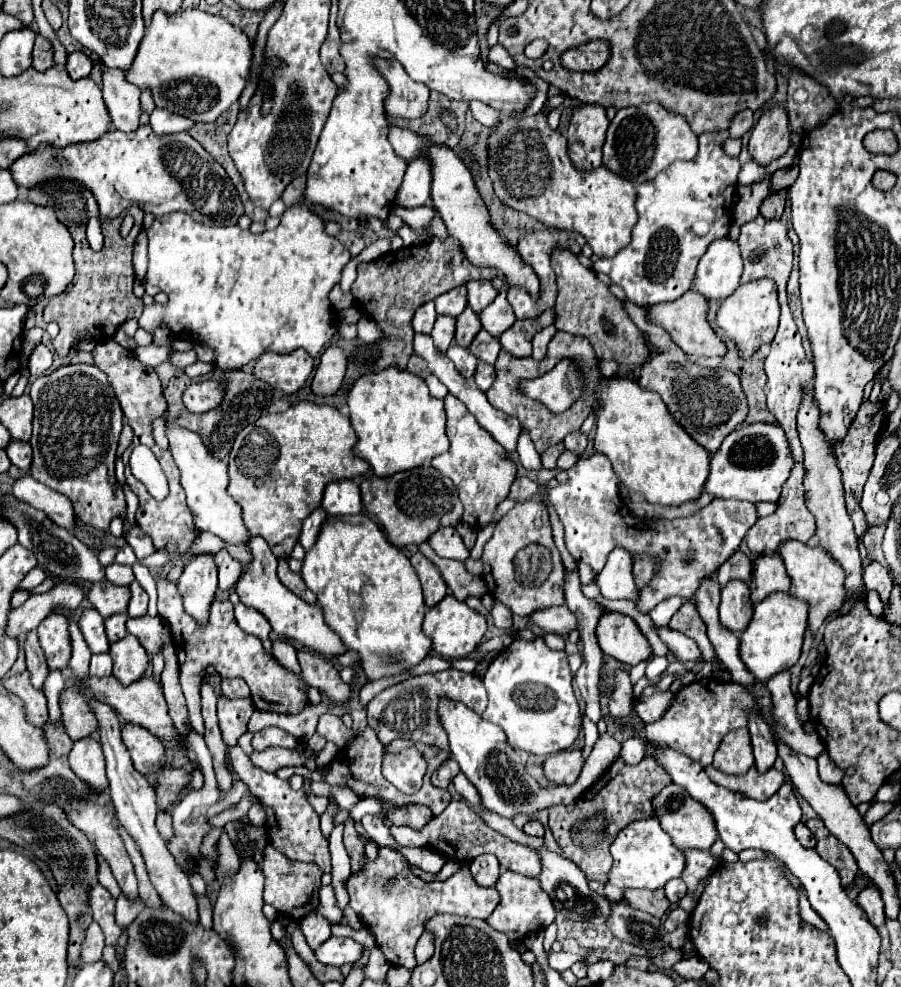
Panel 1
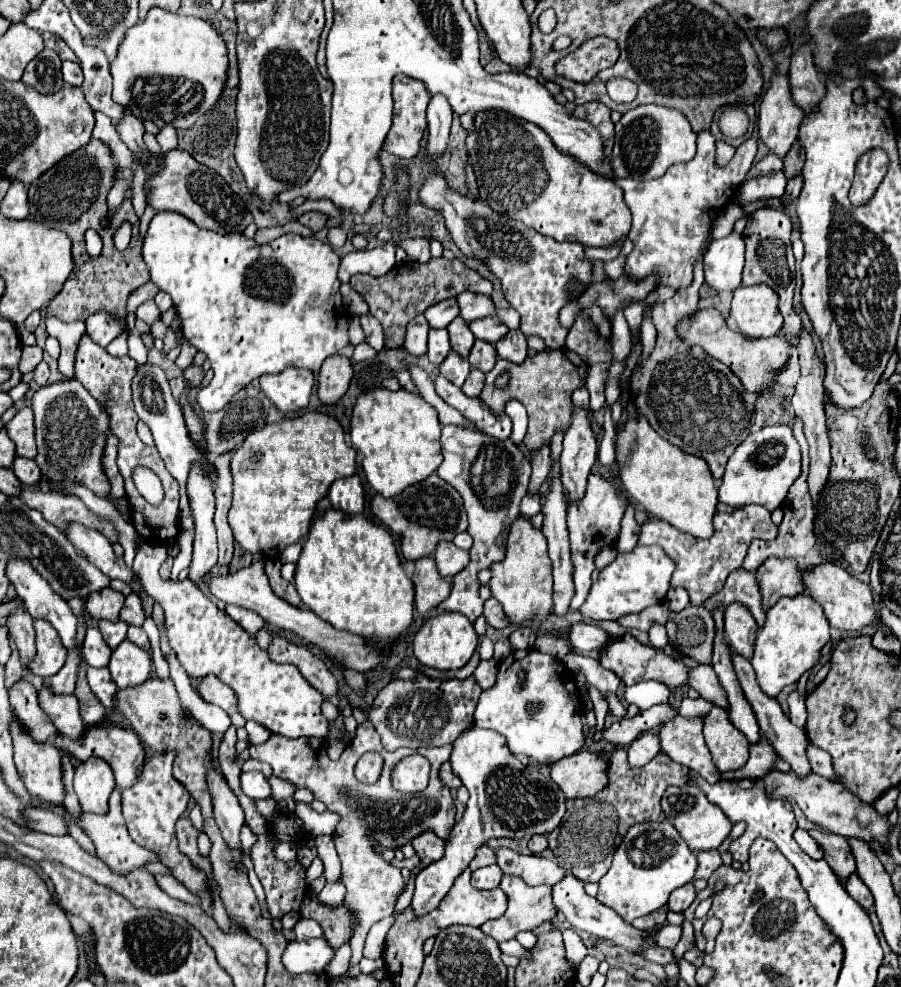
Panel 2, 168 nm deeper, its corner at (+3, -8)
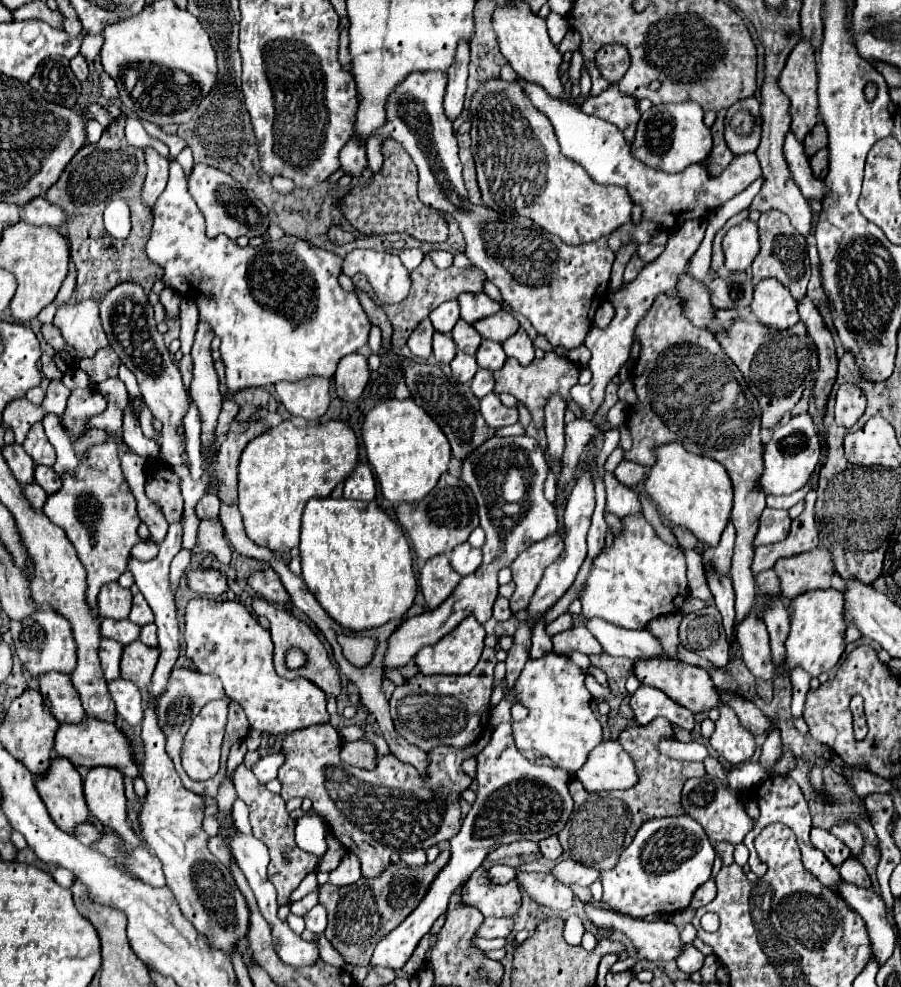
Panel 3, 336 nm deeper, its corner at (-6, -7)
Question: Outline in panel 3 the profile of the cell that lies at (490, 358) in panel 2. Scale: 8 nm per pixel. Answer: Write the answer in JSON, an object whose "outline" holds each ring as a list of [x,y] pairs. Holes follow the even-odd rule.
{"outline":[[[482,341],[482,345],[478,347],[478,353],[476,353],[476,361],[482,369],[490,369],[490,371],[496,371],[504,365],[506,361],[506,353],[502,351],[502,345],[496,343],[496,341]]]}

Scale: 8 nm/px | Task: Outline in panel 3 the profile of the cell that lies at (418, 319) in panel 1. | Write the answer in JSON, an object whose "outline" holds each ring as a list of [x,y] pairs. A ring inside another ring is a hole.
{"outline":[[[424,319],[424,321],[414,329],[414,333],[410,335],[410,339],[408,339],[406,345],[408,345],[408,349],[410,349],[416,357],[426,359],[426,357],[432,355],[432,347],[430,347],[432,335],[434,335],[434,327],[432,327],[430,319]]]}

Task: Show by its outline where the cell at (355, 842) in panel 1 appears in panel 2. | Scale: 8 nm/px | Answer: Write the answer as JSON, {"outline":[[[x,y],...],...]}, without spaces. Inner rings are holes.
{"outline":[[[363,722],[359,724],[359,736],[347,744],[347,750],[341,754],[337,762],[327,758],[327,752],[323,748],[321,740],[307,740],[307,738],[285,738],[273,734],[265,744],[249,746],[251,758],[259,762],[267,762],[273,768],[273,776],[291,780],[297,788],[309,788],[317,800],[321,800],[329,812],[341,814],[341,822],[337,824],[337,830],[333,834],[337,854],[341,858],[343,874],[341,882],[347,888],[345,894],[345,906],[351,914],[353,920],[353,936],[349,940],[351,944],[351,960],[349,966],[357,966],[359,960],[363,958],[363,946],[365,946],[365,936],[369,928],[391,916],[397,904],[397,898],[405,886],[405,880],[401,872],[397,872],[395,866],[385,862],[375,850],[373,844],[367,840],[367,834],[377,838],[379,848],[401,848],[409,844],[413,836],[419,836],[425,830],[433,830],[437,836],[447,838],[453,824],[455,824],[455,804],[451,798],[449,788],[445,788],[439,780],[439,768],[443,762],[449,760],[451,754],[451,744],[441,747],[419,748],[399,748],[395,752],[387,752],[381,746],[381,740],[373,728],[373,724]],[[365,752],[379,752],[383,756],[383,772],[379,782],[367,786],[361,784],[353,776],[353,768],[357,760]],[[409,754],[423,754],[431,762],[431,780],[429,780],[427,790],[419,794],[399,794],[391,788],[389,784],[389,772],[395,762],[399,762],[403,756]]]}

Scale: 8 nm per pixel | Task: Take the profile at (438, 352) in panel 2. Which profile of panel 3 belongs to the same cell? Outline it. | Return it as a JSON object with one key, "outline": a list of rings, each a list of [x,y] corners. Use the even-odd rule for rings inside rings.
{"outline":[[[436,333],[434,343],[432,343],[432,355],[436,357],[436,361],[448,365],[456,355],[456,347],[454,347],[452,337],[444,335],[444,333]]]}

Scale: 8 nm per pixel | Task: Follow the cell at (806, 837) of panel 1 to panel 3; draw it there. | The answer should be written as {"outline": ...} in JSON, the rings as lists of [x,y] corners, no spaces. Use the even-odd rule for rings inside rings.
{"outline":[[[814,827],[812,833],[810,833],[810,839],[812,839],[812,845],[816,849],[820,849],[834,867],[842,865],[850,857],[850,849],[840,839],[836,839],[830,831],[826,831],[826,829]]]}

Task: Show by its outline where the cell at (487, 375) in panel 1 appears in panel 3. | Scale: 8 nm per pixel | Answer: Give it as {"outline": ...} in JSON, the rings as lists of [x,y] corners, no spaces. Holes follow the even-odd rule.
{"outline":[[[478,369],[478,373],[474,375],[472,383],[470,383],[470,389],[474,391],[476,397],[486,397],[488,393],[494,391],[494,377],[492,377],[492,371],[488,369]]]}

